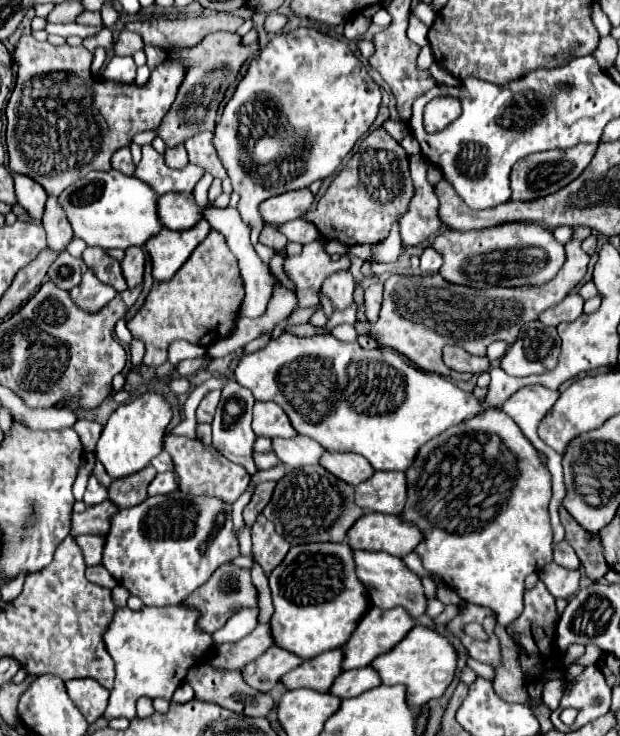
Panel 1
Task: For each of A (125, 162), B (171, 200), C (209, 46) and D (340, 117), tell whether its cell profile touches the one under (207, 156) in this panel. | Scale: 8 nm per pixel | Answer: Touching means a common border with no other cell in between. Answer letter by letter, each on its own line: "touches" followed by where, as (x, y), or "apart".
A: apart
B: apart
C: touches (197, 133)
D: touches (217, 154)

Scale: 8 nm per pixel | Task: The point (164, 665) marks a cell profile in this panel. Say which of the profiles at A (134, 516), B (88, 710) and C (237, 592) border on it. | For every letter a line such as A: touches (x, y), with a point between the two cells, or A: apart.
A: touches (163, 606)
B: touches (107, 704)
C: touches (199, 618)

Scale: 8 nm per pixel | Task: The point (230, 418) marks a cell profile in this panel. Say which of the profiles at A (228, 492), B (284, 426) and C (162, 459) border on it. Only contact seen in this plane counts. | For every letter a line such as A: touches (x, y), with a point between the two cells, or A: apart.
A: touches (231, 461)
B: touches (252, 420)
C: apart

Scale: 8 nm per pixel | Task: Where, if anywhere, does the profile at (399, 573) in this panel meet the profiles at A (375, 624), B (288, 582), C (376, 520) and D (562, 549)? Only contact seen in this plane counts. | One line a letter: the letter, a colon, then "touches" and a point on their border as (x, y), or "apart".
A: touches (395, 607)
B: touches (360, 579)
C: touches (379, 551)
D: apart

